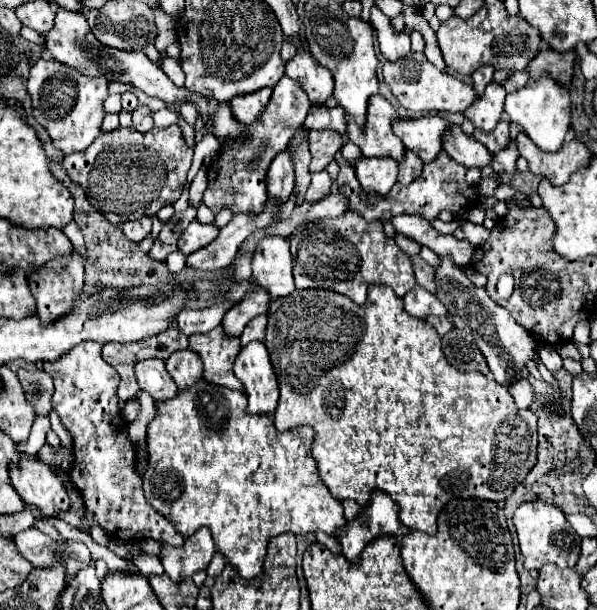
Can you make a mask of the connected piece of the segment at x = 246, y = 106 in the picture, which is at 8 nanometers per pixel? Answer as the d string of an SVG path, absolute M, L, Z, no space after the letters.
M264 87L262 91L254 91L254 95L236 95L234 99L230 99L230 109L234 111L234 119L238 119L238 123L246 123L250 125L260 111L266 107L268 99L270 99L270 87Z

